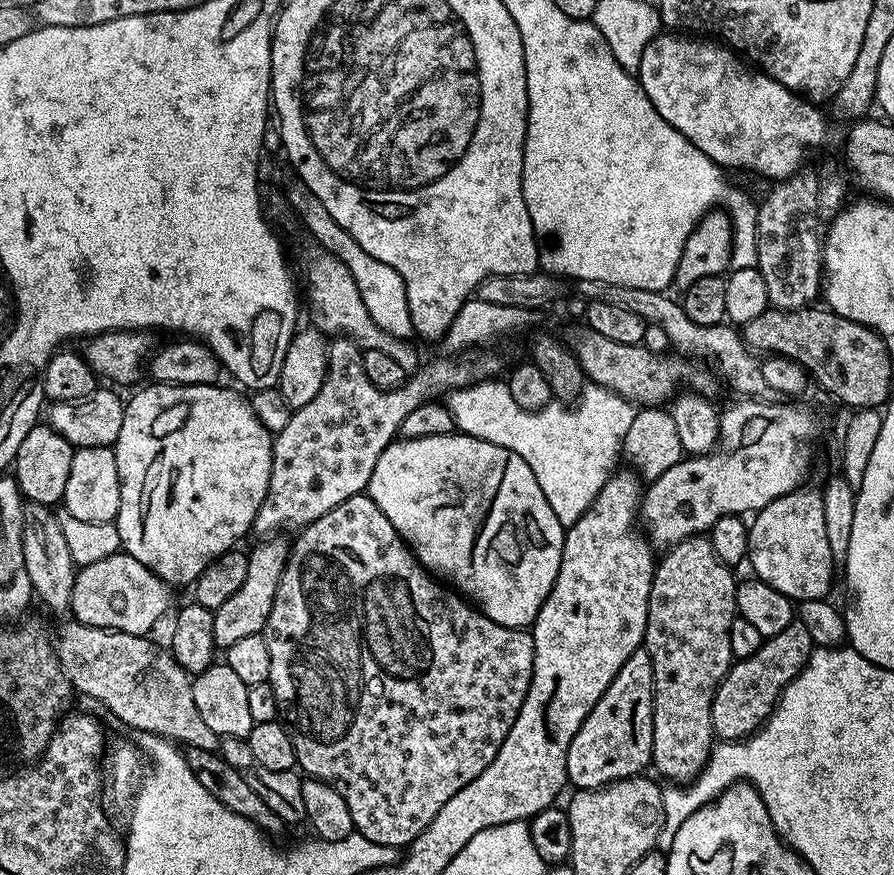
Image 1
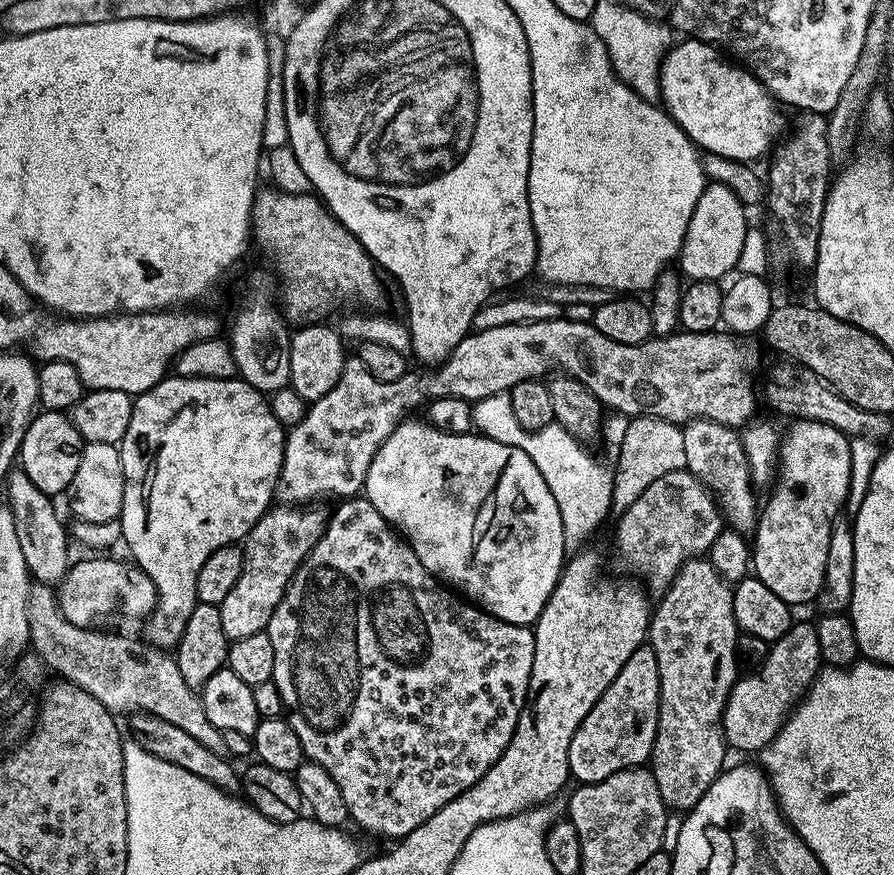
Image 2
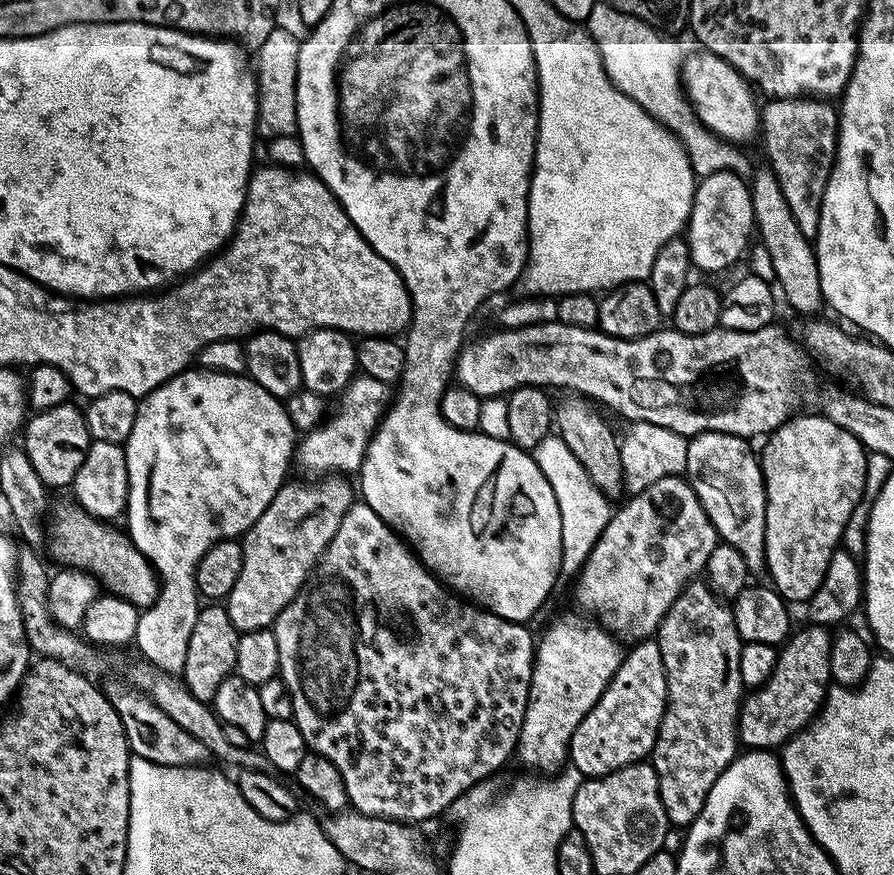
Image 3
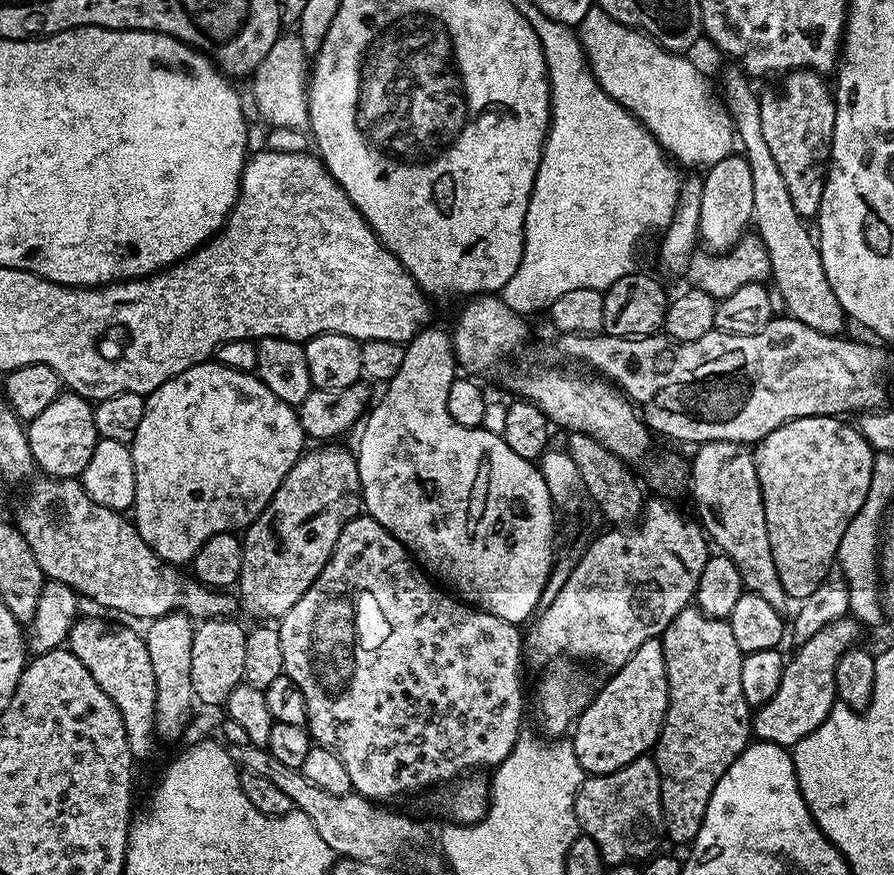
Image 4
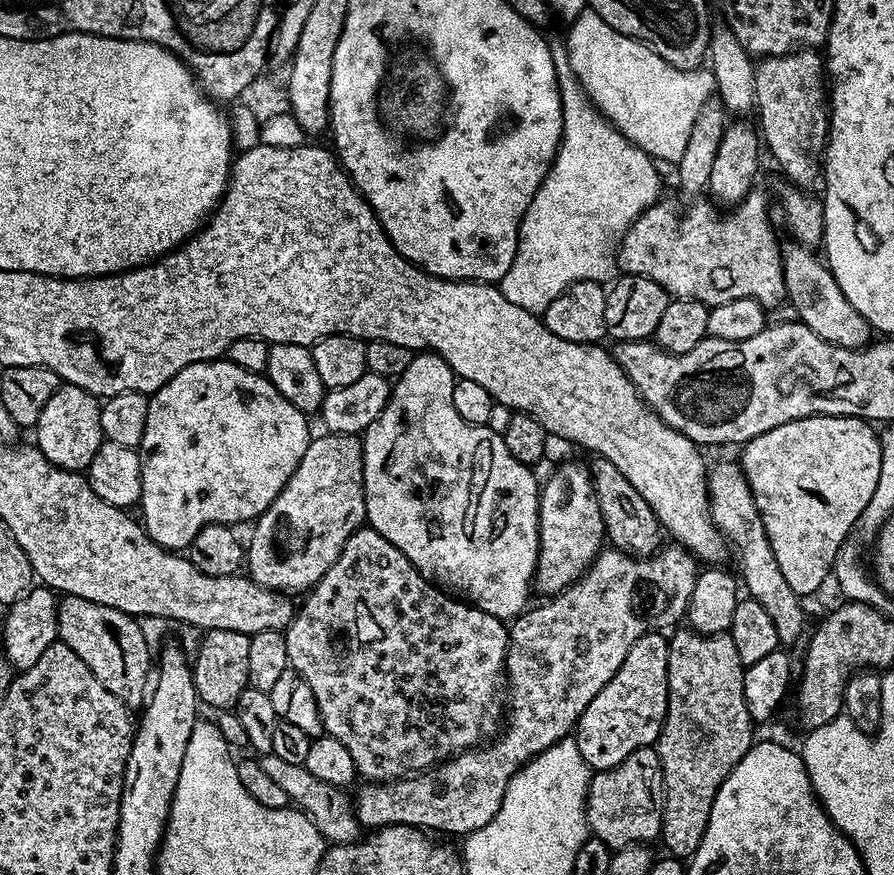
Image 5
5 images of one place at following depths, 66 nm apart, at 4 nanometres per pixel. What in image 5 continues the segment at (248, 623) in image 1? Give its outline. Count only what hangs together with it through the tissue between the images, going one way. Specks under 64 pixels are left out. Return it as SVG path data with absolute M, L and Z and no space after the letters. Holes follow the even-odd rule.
M323 434L309 439L306 454L286 482L286 486L274 498L274 502L255 521L256 529L252 537L246 540L246 572L256 584L275 592L285 594L307 593L338 562L342 546L365 523L368 515L366 499L366 465L364 463L364 445L359 435Z

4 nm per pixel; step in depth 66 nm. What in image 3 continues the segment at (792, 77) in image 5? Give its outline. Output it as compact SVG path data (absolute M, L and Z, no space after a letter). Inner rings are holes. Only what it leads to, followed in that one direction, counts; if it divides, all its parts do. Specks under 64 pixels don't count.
M820 98L772 100L762 108L762 140L768 155L767 167L782 186L782 198L798 222L798 230L809 238L815 237L822 210L822 194L826 194L832 164L836 160L838 112L831 103Z

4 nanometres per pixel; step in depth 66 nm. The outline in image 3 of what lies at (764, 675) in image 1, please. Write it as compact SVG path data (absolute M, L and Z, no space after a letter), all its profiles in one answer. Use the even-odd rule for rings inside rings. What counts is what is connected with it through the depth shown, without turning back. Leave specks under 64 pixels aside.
M809 623L806 628L797 627L779 649L776 665L770 678L760 688L751 689L743 697L740 716L736 720L739 743L748 750L776 750L787 744L791 736L797 736L808 725L824 704L824 695L830 687L830 652L832 636L822 625Z

